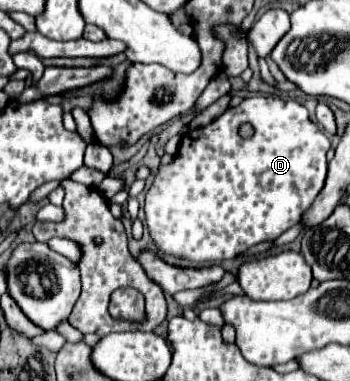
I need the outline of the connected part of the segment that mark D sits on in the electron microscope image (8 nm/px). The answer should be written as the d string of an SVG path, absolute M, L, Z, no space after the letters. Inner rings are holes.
M279 96L245 98L239 106L227 108L211 124L189 130L173 160L159 166L145 194L145 224L155 242L155 250L181 260L219 262L231 260L255 244L279 238L299 222L301 214L321 192L329 148L329 138L311 122L307 108L293 98ZM241 124L253 126L251 138L239 136Z

